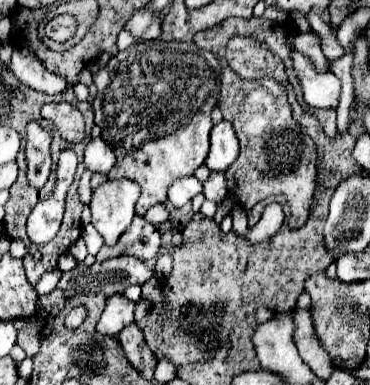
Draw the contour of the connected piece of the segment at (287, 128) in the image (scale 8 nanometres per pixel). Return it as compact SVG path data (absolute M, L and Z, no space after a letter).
M226 18L214 28L202 30L194 36L194 44L214 52L222 62L222 90L220 90L220 108L224 118L232 122L236 136L240 140L240 154L236 162L226 170L228 192L234 196L244 208L252 208L266 196L286 194L290 202L290 228L302 228L310 216L310 206L316 190L316 148L312 138L302 132L292 114L286 100L284 86L274 78L264 80L244 80L240 78L224 58L226 44L232 36L256 34L254 20L242 18Z

